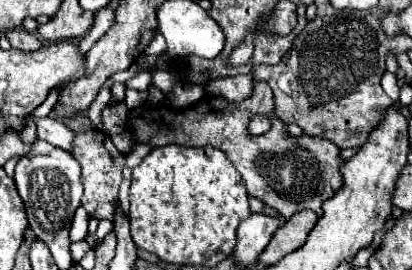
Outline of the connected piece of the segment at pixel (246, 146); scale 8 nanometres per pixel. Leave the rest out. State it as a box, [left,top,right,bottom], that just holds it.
[127,82,343,220]

